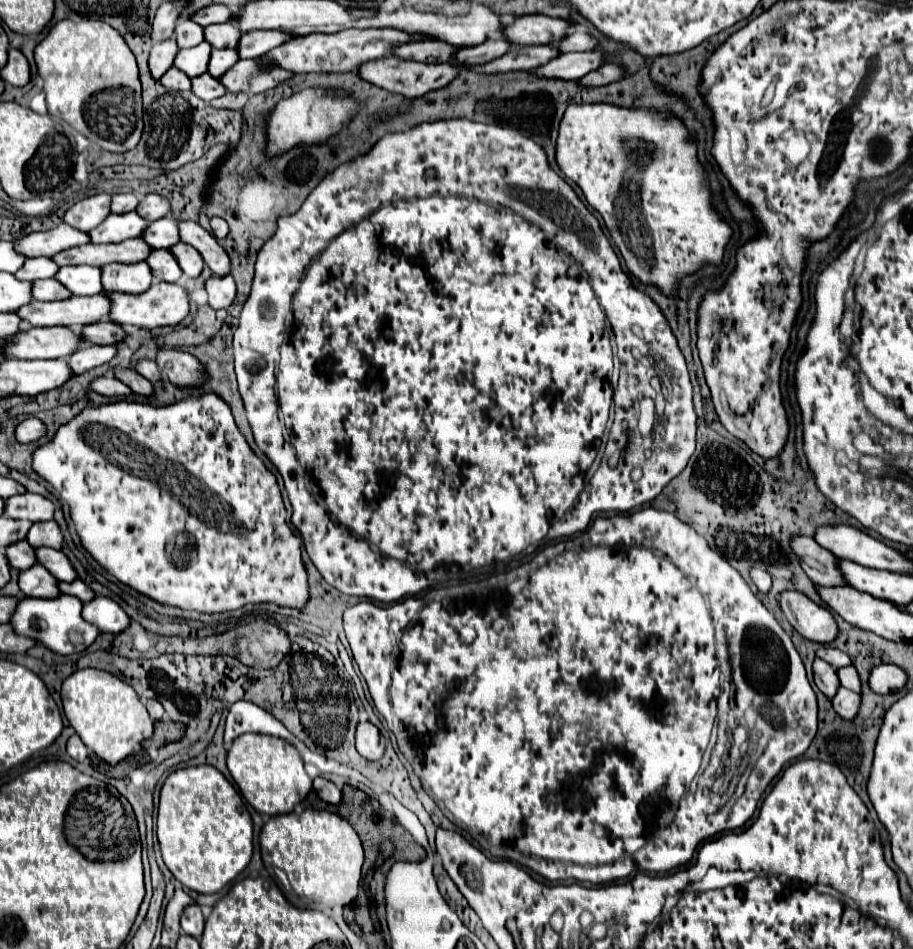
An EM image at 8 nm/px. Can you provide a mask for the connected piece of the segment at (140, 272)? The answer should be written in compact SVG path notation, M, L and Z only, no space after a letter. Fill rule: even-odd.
M143 261L139 265L105 265L103 287L107 293L143 293L151 287L153 273Z

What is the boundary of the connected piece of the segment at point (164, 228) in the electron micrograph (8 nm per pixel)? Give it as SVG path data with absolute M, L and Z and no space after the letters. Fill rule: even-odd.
M163 217L159 221L153 221L147 229L147 233L143 235L143 239L153 247L153 249L169 249L173 245L177 245L179 239L179 227L177 221L173 217Z

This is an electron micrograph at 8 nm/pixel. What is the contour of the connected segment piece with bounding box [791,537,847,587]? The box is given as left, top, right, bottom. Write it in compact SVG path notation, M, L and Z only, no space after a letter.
M797 537L795 541L791 541L791 547L801 559L803 571L811 577L811 581L815 581L815 585L821 587L847 585L843 573L839 571L839 559L831 551L821 547L813 537Z

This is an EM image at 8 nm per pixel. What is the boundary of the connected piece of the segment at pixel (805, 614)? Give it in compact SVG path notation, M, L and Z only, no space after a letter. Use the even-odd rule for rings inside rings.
M799 591L781 593L779 605L789 619L789 623L809 641L819 645L829 645L837 639L839 627L829 609L813 603L807 595Z

